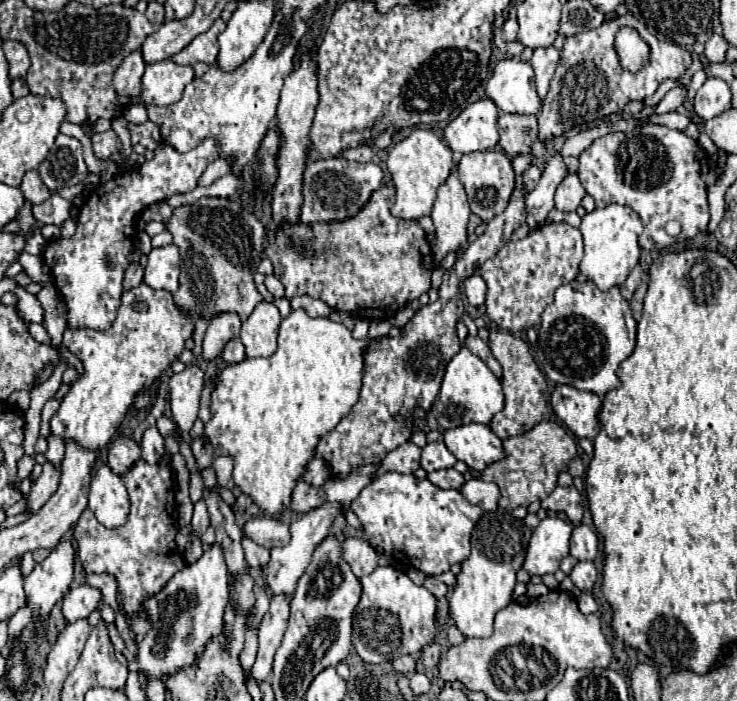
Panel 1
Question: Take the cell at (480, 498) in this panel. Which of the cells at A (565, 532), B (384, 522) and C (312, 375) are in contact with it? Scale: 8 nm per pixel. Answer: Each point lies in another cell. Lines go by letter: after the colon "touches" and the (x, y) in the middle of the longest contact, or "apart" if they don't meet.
A: apart
B: touches (471, 502)
C: apart

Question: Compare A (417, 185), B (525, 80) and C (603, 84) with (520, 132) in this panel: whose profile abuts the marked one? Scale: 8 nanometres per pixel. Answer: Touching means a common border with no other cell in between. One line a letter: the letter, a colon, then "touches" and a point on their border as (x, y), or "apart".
A: apart
B: touches (517, 113)
C: touches (537, 126)

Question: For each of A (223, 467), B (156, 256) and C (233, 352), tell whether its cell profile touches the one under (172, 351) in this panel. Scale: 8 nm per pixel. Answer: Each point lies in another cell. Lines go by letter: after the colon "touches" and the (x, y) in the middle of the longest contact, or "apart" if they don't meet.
A: apart
B: touches (157, 289)
C: apart

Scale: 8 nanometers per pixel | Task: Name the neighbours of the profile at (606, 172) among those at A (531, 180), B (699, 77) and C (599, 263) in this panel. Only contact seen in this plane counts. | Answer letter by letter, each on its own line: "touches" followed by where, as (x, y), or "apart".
A: apart
B: apart
C: touches (634, 211)

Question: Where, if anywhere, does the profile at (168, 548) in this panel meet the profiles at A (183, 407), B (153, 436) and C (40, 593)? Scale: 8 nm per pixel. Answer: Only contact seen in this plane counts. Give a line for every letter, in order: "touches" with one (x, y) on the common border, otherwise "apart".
A: apart
B: touches (152, 464)
C: touches (76, 550)

